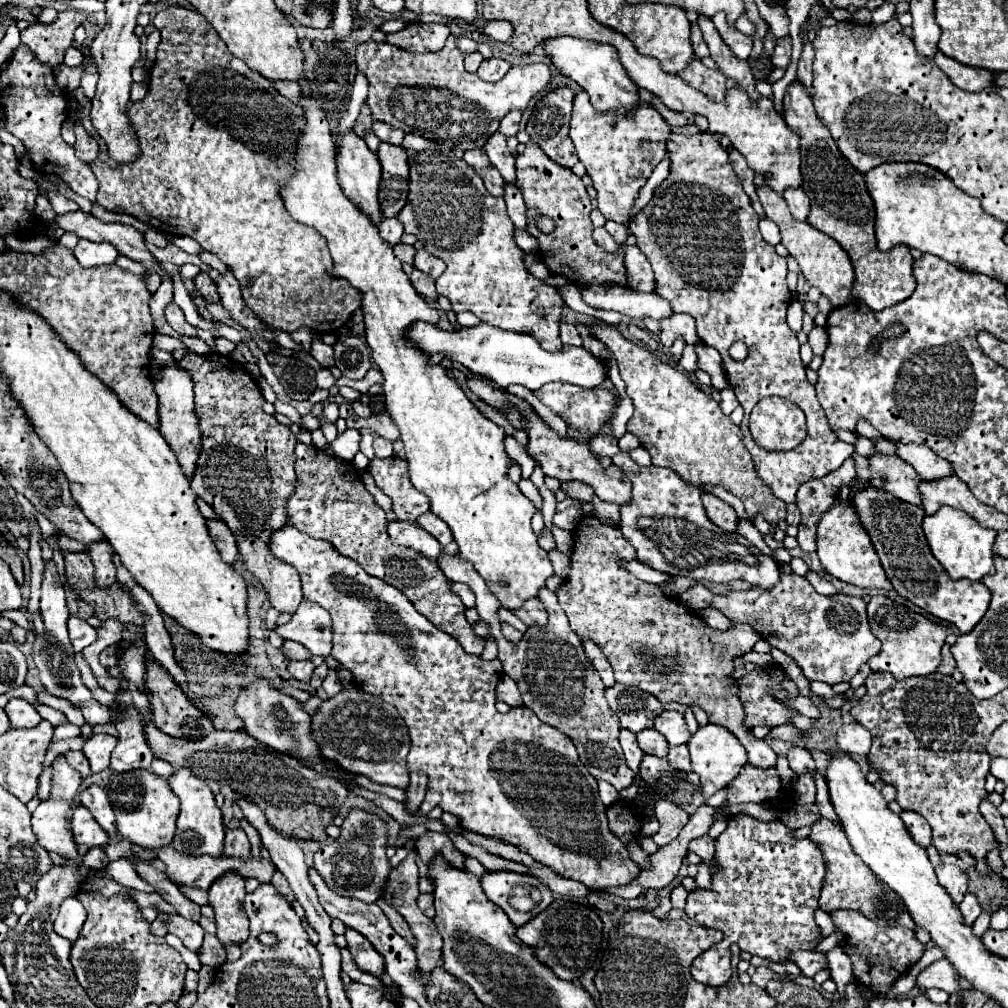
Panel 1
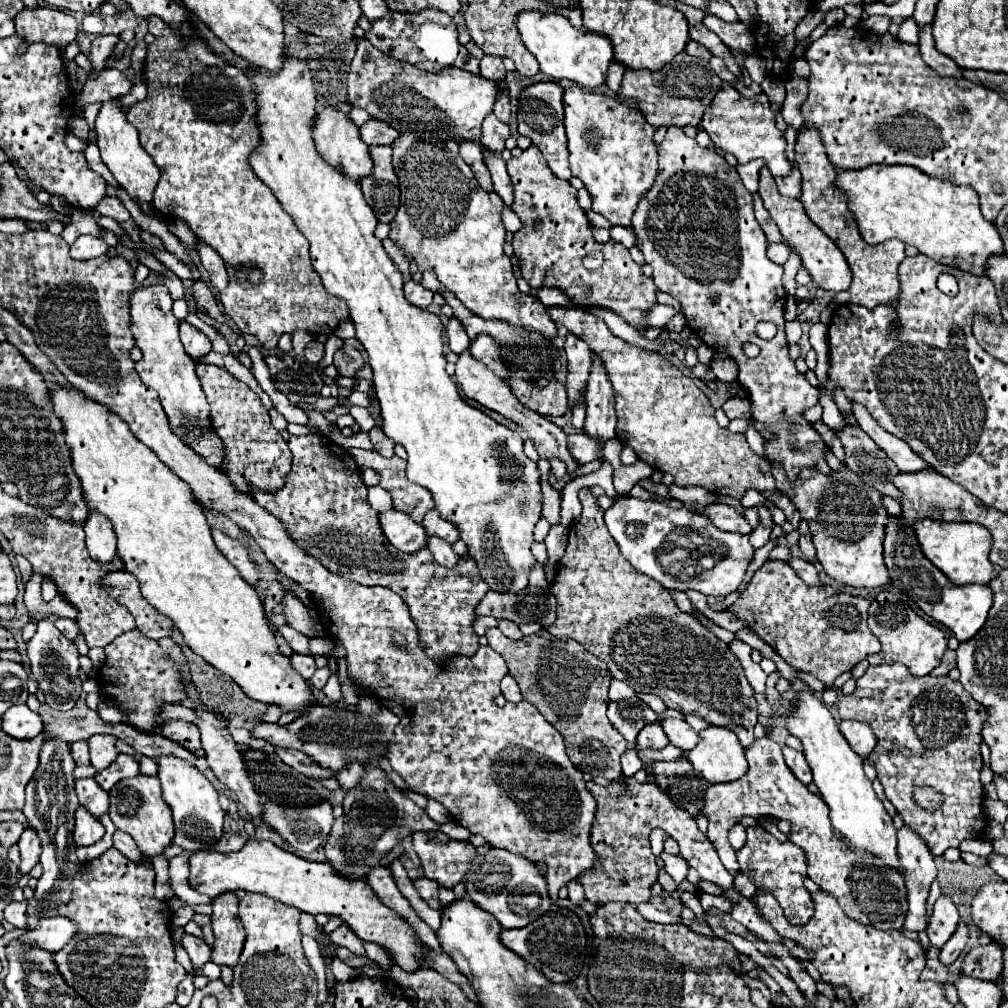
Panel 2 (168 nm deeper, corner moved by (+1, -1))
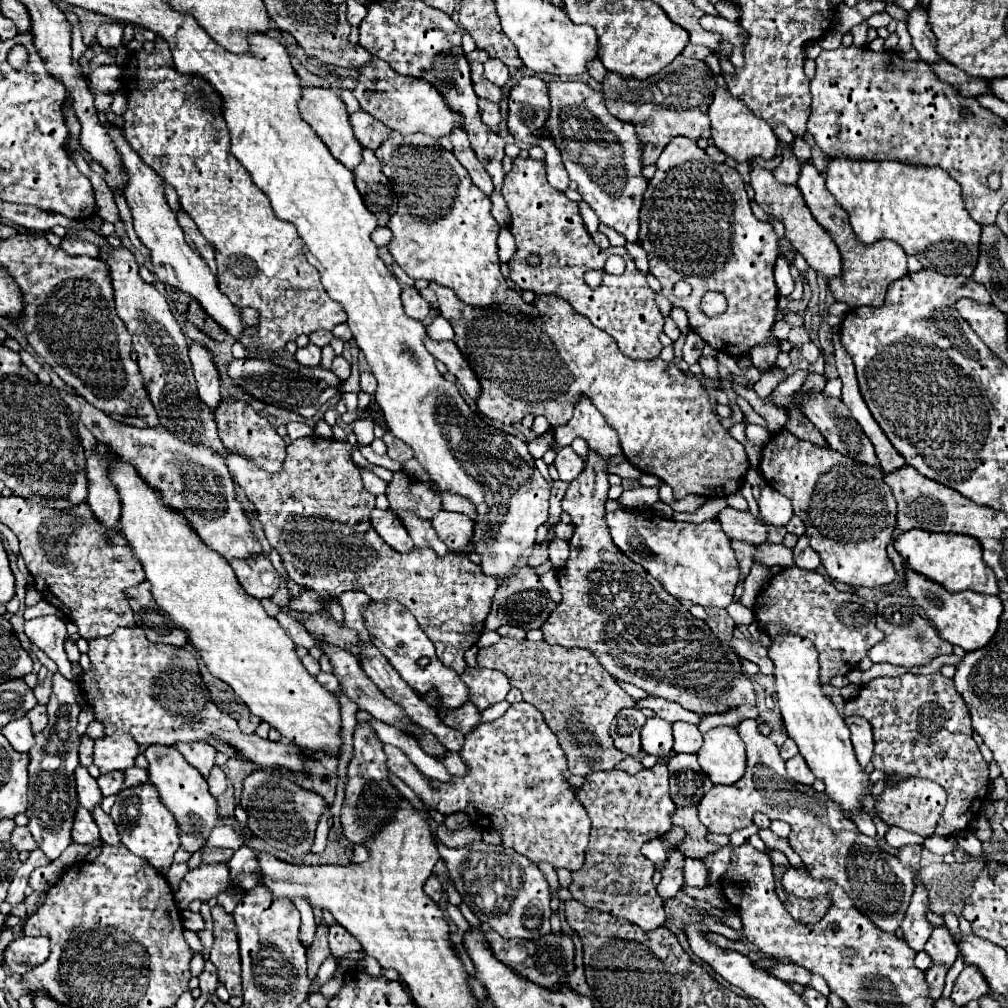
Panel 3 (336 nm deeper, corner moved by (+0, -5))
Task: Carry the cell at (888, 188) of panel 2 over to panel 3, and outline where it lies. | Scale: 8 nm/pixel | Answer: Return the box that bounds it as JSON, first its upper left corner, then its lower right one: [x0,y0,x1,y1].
[826,158,982,276]

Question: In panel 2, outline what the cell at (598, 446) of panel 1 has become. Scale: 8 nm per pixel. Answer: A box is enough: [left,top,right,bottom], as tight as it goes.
[567,432,601,464]

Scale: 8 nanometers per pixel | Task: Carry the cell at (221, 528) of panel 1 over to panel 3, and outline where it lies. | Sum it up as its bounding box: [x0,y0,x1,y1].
[230,554,280,600]

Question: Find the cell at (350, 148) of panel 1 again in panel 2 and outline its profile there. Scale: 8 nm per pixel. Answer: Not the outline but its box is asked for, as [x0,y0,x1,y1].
[313,108,373,180]

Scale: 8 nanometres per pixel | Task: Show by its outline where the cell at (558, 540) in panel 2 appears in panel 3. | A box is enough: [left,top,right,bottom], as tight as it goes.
[548,538,569,570]

